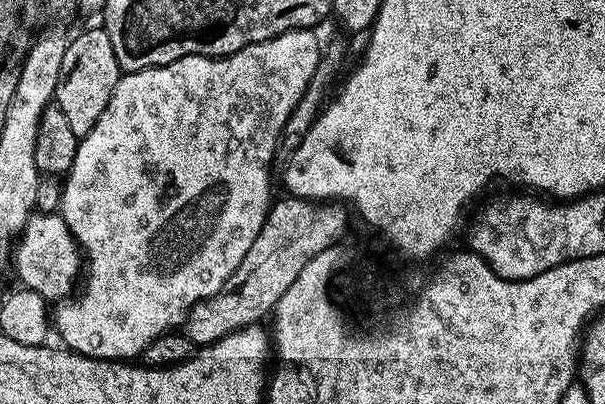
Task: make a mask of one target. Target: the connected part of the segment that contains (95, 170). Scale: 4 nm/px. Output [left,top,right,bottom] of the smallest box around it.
[52,28,320,362]

